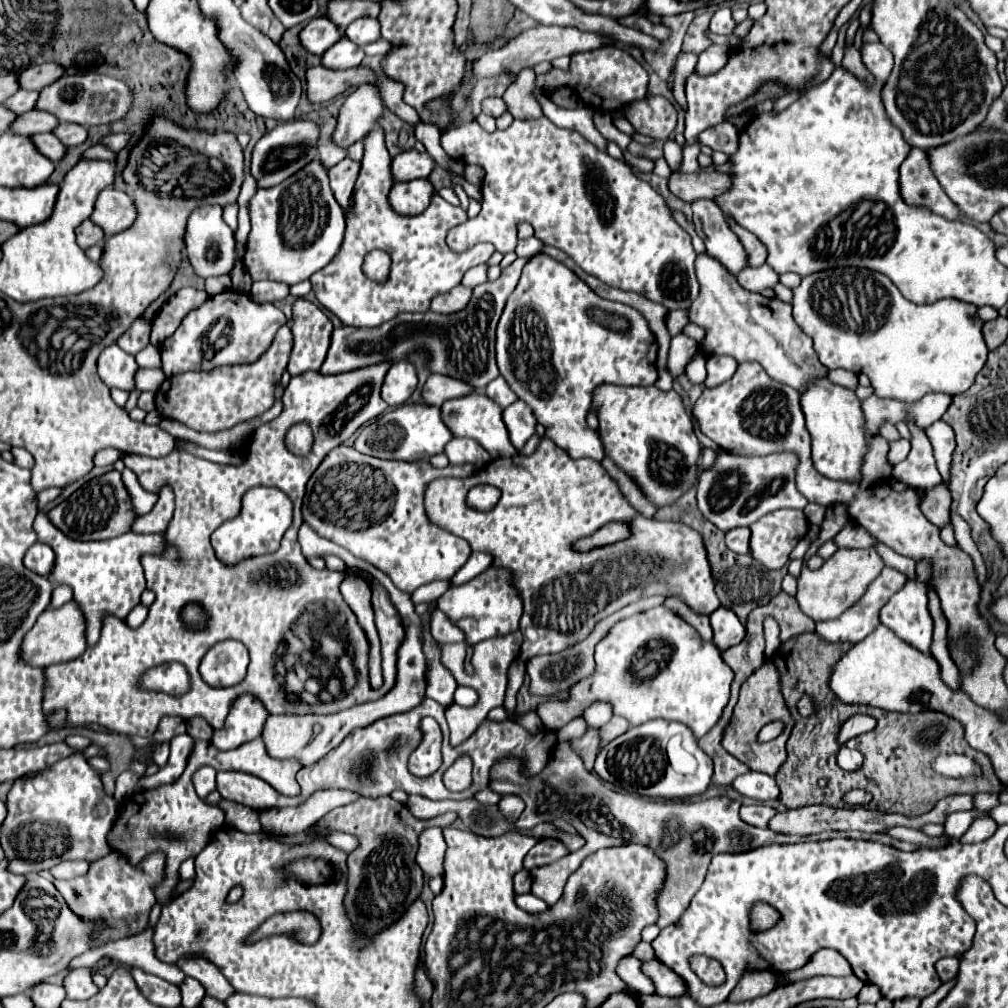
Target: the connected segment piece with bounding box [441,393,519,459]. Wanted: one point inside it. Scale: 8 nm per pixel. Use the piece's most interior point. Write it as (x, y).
(475, 416)

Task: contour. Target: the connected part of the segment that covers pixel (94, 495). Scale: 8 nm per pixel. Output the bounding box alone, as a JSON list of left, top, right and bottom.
[47,469,137,541]

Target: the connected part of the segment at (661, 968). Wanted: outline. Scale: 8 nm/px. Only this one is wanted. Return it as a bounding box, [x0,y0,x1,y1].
[643,961,685,997]

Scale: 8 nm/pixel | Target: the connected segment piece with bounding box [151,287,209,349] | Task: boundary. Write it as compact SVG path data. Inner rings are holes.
M185 287L181 291L177 291L177 295L173 295L155 315L153 319L153 331L151 331L151 345L153 347L161 347L161 343L179 327L179 323L183 321L183 317L199 307L209 295L205 291L197 291L191 287Z

